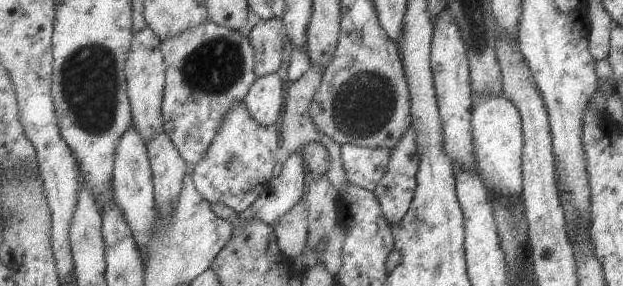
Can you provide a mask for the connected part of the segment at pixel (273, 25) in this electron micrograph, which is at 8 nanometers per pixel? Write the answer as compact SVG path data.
M260 20L247 34L255 49L255 74L262 77L276 74L282 67L284 43L282 35L283 20Z

